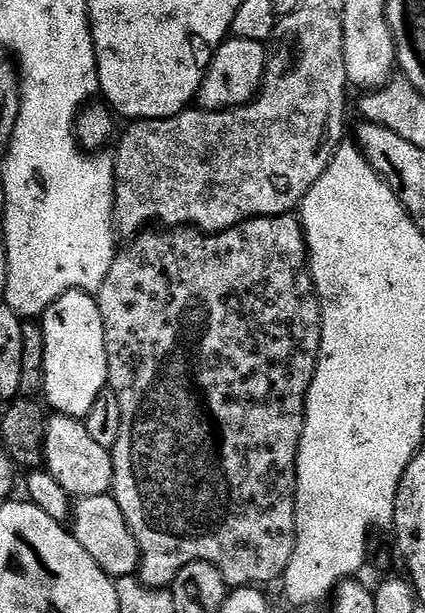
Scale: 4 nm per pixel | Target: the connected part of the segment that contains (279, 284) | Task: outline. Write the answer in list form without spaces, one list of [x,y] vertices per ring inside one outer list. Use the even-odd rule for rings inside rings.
[[[279,214],[273,218],[247,218],[242,224],[238,224],[229,230],[219,232],[205,232],[191,226],[181,226],[179,228],[152,228],[147,232],[141,232],[131,239],[128,247],[121,249],[115,260],[110,264],[110,272],[106,276],[104,283],[100,285],[98,291],[98,301],[100,311],[106,328],[106,344],[108,345],[108,362],[116,362],[116,354],[120,354],[120,362],[144,362],[144,406],[140,406],[140,425],[131,434],[130,441],[134,444],[134,460],[140,461],[142,476],[140,476],[140,516],[144,518],[132,518],[127,522],[132,522],[131,526],[136,528],[137,542],[140,546],[141,558],[138,576],[145,586],[152,589],[167,589],[173,585],[177,574],[194,562],[209,562],[217,567],[224,574],[227,585],[232,588],[242,586],[256,586],[264,584],[260,582],[272,582],[283,575],[285,568],[290,564],[290,560],[296,551],[296,457],[300,451],[300,441],[304,431],[304,405],[308,399],[308,389],[312,383],[312,377],[316,374],[316,363],[320,361],[320,295],[316,292],[316,285],[312,279],[310,263],[308,261],[308,239],[304,237],[304,223],[299,217],[292,214]],[[128,306],[153,306],[156,314],[128,314]],[[212,541],[212,546],[200,546],[198,548],[188,548],[189,544]]]

